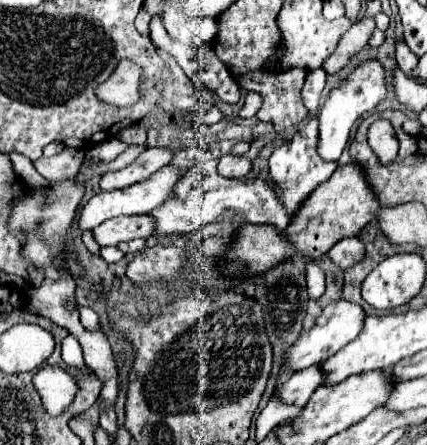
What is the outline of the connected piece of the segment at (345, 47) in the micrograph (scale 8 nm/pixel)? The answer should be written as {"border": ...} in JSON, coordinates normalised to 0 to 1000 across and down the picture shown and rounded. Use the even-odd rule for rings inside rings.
{"border":[[[848,40],[838,45],[834,54],[820,58],[820,67],[796,85],[782,121],[759,139],[759,157],[768,166],[792,166],[815,139],[824,126],[834,126],[862,94],[867,76],[876,72],[876,45],[871,40]]]}

